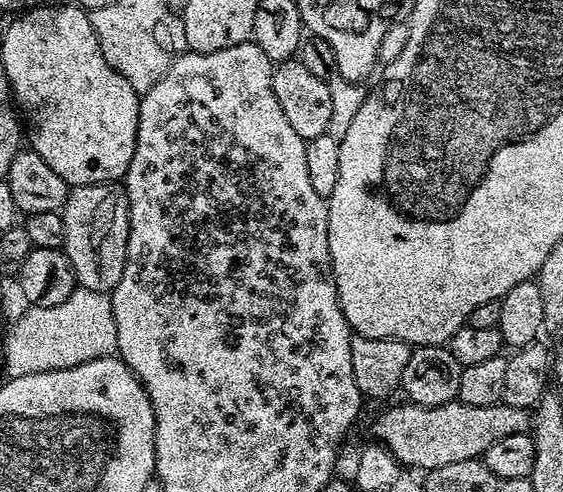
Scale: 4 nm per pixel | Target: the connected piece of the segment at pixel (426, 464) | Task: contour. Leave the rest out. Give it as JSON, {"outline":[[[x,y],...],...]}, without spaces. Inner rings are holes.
{"outline":[[[457,400],[440,406],[390,406],[374,418],[375,439],[390,450],[391,456],[403,467],[424,471],[444,468],[444,464],[457,464],[460,460],[482,458],[496,440],[504,436],[524,434],[531,429],[532,414],[524,408],[505,404],[488,408],[472,408]]]}

